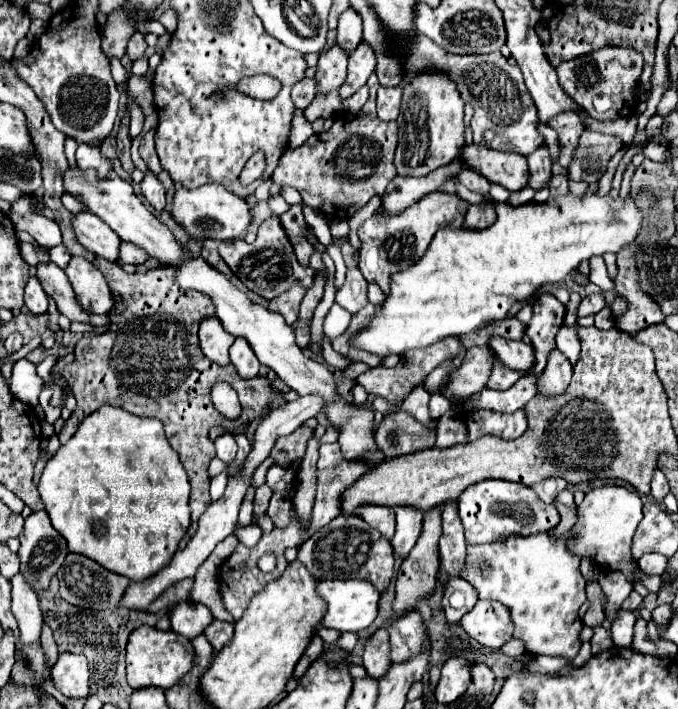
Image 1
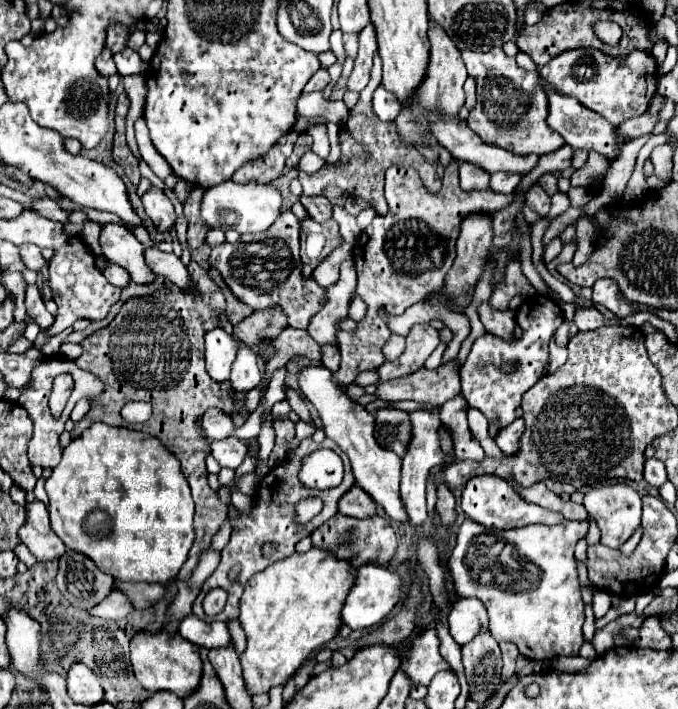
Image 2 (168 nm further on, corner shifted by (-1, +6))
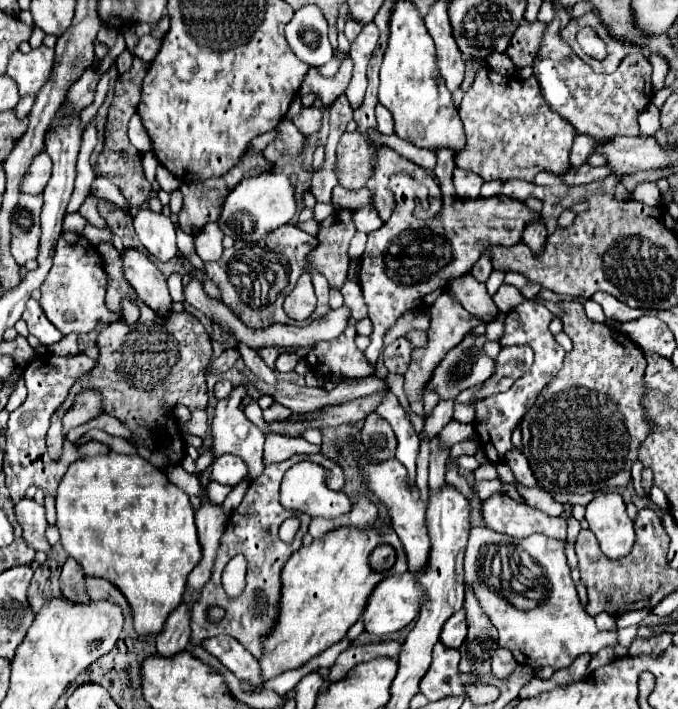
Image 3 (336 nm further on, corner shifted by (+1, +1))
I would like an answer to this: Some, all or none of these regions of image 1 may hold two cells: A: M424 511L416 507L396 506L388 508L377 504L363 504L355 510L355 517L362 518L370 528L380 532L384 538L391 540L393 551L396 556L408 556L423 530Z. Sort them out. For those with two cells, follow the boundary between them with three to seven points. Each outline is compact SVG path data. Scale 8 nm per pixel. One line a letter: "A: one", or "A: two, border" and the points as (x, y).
A: two, border (393, 509), (395, 527), (391, 539)

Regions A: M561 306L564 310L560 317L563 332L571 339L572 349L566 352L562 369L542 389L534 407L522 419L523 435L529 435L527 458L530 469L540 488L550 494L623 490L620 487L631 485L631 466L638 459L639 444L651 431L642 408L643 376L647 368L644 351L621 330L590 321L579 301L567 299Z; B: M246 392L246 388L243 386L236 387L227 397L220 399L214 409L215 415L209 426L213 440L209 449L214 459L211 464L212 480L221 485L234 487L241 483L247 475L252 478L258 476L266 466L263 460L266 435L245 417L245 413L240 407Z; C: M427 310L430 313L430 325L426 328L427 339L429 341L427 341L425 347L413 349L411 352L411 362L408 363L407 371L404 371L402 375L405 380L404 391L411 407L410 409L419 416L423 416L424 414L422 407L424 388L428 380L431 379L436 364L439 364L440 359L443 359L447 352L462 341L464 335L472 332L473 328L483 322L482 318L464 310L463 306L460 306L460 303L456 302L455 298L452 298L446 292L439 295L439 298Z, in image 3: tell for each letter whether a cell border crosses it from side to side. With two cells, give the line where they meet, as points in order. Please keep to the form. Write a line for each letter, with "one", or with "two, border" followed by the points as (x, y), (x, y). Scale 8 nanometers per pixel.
A: one
B: two, border (214, 459), (225, 453), (237, 455), (246, 465), (248, 474)
C: one

